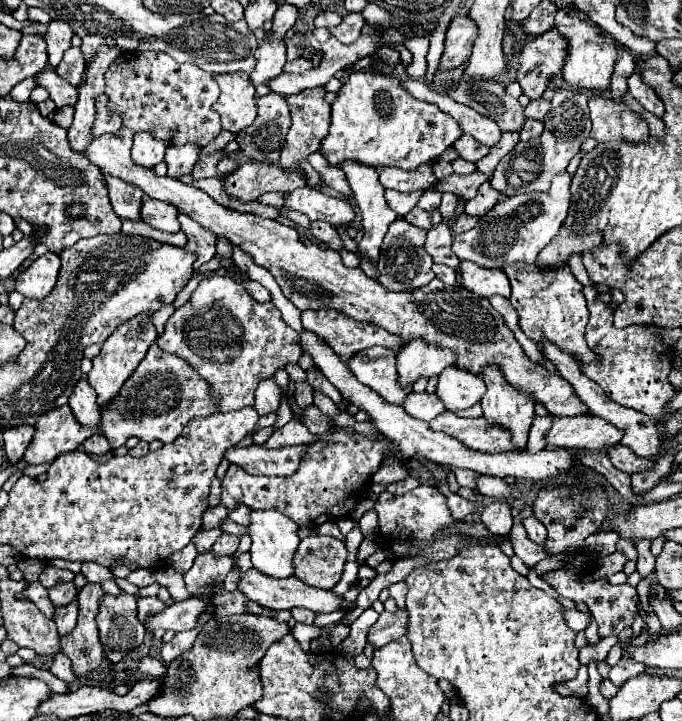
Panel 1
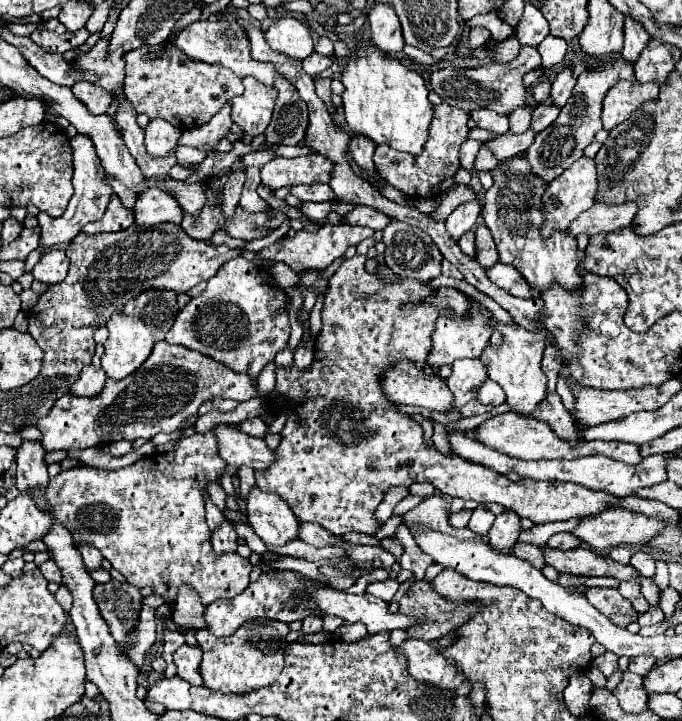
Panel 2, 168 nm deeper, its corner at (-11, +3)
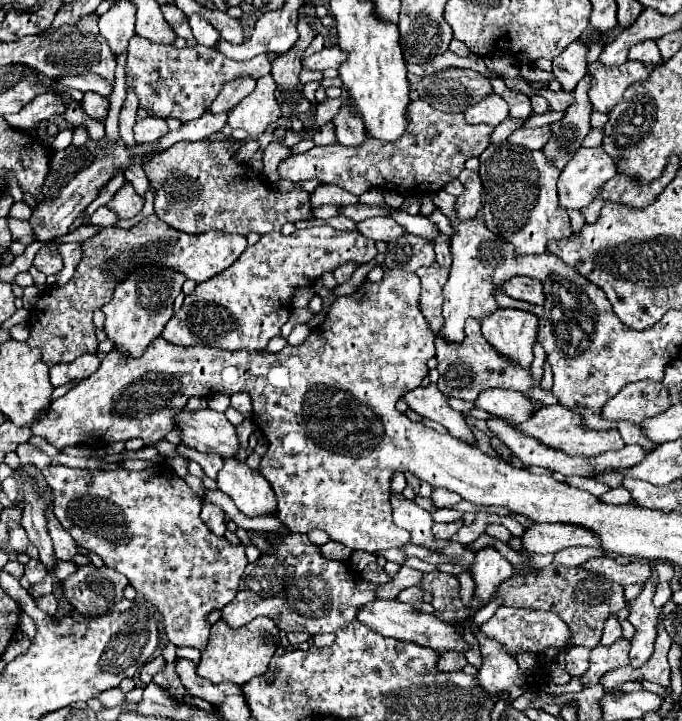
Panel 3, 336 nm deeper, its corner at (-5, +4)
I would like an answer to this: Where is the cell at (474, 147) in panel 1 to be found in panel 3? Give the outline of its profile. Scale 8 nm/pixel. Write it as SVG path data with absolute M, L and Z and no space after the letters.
M535 127L535 129L517 129L509 135L511 145L521 145L527 149L541 149L545 145L545 139L549 139L549 127Z

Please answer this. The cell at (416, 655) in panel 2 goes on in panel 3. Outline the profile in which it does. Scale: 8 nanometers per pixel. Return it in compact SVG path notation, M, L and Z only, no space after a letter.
M445 651L439 655L437 661L437 671L441 673L453 673L453 671L463 671L463 667L467 665L467 659L463 653L459 651Z

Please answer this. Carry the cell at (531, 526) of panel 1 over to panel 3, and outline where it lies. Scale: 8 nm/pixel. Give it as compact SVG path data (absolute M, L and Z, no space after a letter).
M567 547L567 549L561 549L553 555L555 557L553 565L573 567L573 565L585 563L585 559L599 557L599 555L603 555L603 551L593 551L593 547Z

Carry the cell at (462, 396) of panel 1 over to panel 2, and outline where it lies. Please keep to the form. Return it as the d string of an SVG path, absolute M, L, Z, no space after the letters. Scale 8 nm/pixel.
M487 380L487 382L479 388L479 396L477 396L477 400L479 400L481 404L489 404L489 406L499 406L499 404L503 404L505 398L507 398L507 396L505 396L503 388L501 388L497 382L493 382L493 380Z

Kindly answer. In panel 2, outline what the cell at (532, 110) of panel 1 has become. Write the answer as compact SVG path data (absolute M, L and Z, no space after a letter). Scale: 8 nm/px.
M571 66L563 68L563 70L557 74L557 78L555 78L555 82L553 82L553 88L551 88L551 100L553 100L553 104L563 106L563 104L567 102L567 98L571 96L575 82L577 82L577 80L575 80L575 76L573 76Z

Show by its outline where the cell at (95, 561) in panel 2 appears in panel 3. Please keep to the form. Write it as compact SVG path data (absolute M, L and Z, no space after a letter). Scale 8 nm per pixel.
M51 511L47 515L47 519L49 519L49 535L53 539L53 547L55 547L57 559L71 561L79 553L75 539L71 539L71 535L61 527L61 523L57 523L57 519L55 519L55 515Z

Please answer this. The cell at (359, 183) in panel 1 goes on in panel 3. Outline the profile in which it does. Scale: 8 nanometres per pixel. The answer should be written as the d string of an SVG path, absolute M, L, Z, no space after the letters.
M341 107L335 115L335 135L341 145L359 147L365 141L365 127L357 115L353 115L347 107Z

